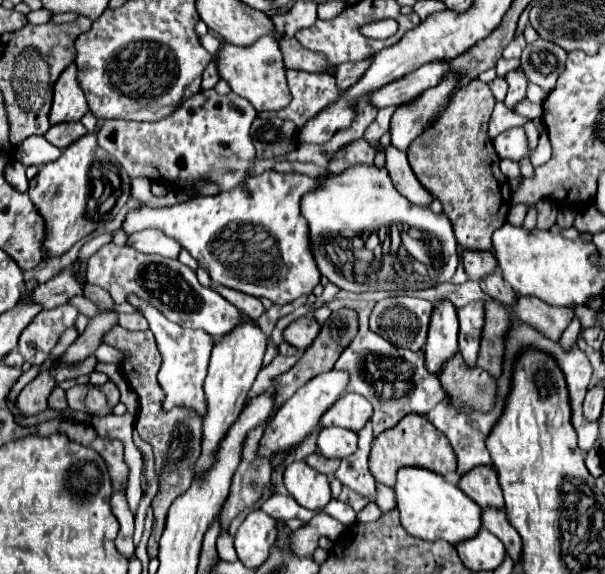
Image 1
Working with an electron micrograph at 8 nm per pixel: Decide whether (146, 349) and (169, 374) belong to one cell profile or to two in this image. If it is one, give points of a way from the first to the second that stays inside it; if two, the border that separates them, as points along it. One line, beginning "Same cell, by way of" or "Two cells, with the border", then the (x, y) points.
Two cells, with the border (148, 329), (155, 335), (155, 340), (162, 356), (158, 381), (165, 393), (164, 407), (168, 411), (178, 407), (187, 408), (187, 410)

